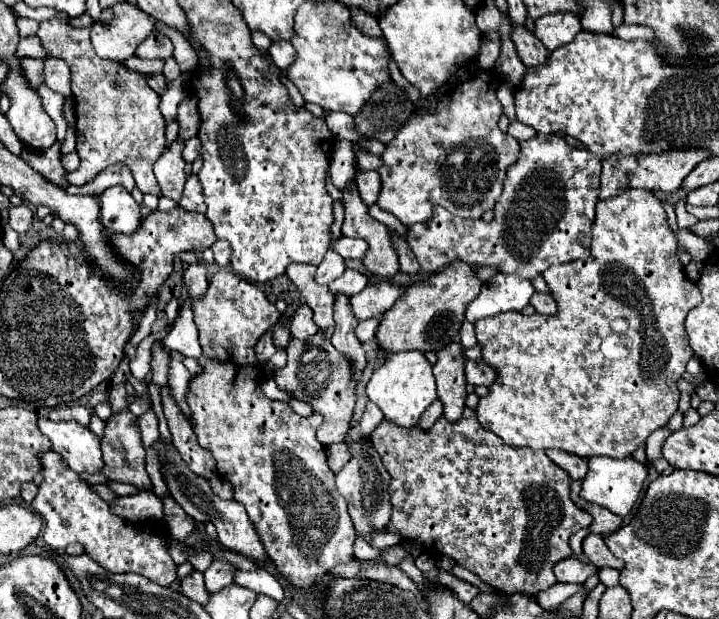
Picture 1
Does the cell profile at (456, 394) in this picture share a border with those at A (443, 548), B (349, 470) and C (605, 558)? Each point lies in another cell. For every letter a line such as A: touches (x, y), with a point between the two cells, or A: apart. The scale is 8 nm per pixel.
A: touches (454, 420)
B: apart
C: apart

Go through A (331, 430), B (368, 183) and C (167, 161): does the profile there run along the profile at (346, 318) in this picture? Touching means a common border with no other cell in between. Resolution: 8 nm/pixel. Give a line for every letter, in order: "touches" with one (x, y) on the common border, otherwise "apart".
A: touches (344, 355)
B: apart
C: apart

